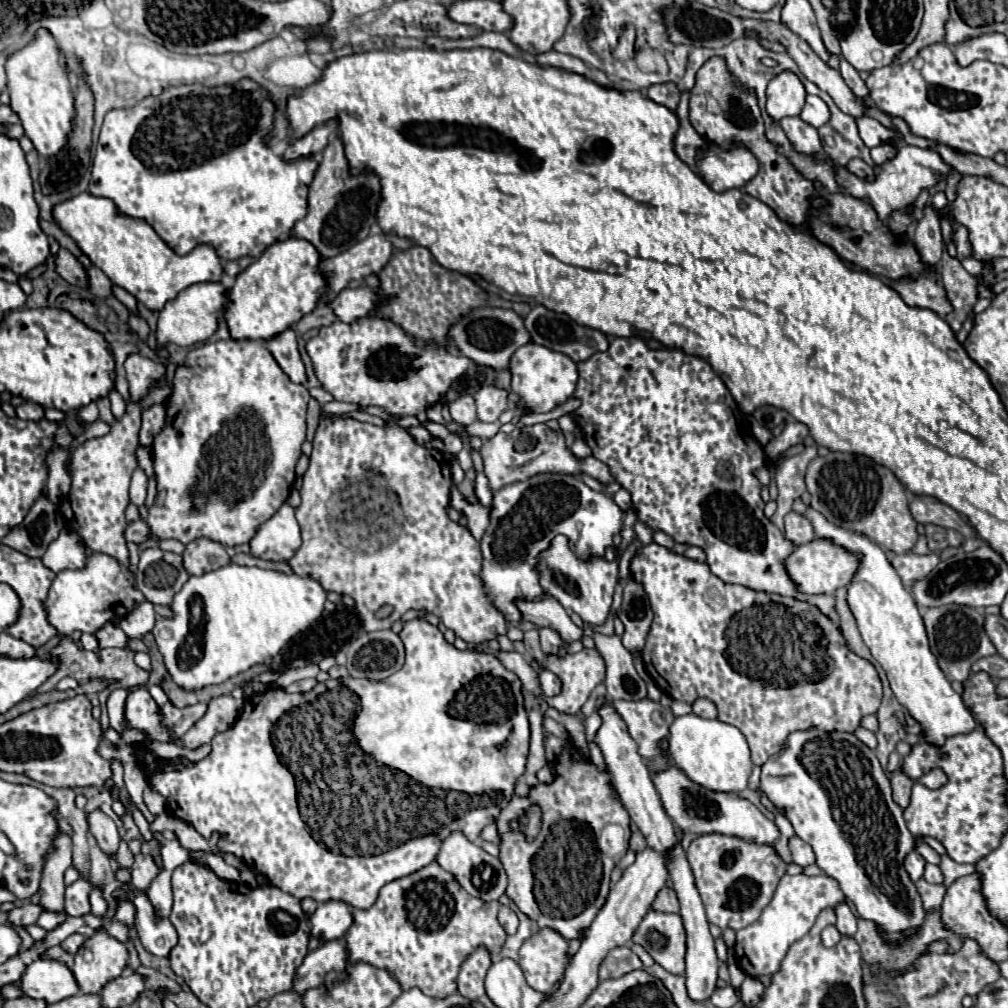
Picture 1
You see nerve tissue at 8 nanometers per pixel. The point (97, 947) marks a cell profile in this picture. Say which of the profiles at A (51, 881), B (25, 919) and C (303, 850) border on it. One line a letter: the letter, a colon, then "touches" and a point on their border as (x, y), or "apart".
A: apart
B: apart
C: apart

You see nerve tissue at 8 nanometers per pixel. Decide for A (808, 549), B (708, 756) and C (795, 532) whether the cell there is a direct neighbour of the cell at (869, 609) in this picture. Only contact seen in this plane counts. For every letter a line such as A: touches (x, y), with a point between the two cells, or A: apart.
A: touches (846, 550)
B: apart
C: touches (811, 525)

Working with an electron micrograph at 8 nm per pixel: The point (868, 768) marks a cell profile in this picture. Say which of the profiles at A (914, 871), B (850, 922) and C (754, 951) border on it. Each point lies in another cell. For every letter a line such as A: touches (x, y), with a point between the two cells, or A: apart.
A: touches (905, 868)
B: touches (852, 908)
C: touches (837, 883)

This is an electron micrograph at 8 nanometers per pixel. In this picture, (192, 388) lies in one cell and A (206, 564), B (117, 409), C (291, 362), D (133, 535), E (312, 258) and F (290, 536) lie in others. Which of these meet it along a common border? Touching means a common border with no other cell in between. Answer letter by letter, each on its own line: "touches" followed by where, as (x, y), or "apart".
A: touches (208, 538)
B: apart
C: touches (281, 368)
D: touches (149, 528)
E: touches (247, 339)
F: touches (266, 520)

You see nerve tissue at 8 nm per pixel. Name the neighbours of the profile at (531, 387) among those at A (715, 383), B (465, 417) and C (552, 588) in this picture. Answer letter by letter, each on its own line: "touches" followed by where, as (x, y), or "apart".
A: touches (577, 380)
B: apart
C: apart

